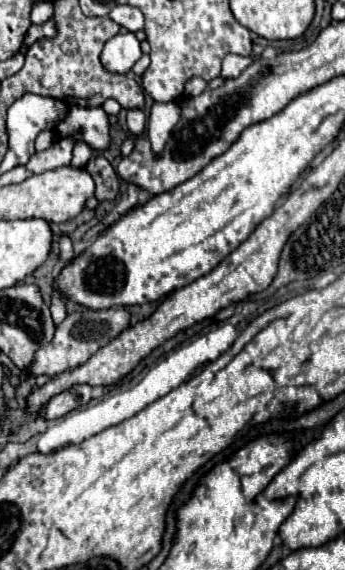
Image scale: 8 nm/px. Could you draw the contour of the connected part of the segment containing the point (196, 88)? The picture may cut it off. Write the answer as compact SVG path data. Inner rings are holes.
M191 78L191 80L185 82L185 96L187 96L187 98L199 96L205 88L207 88L207 82L205 82L203 78Z

